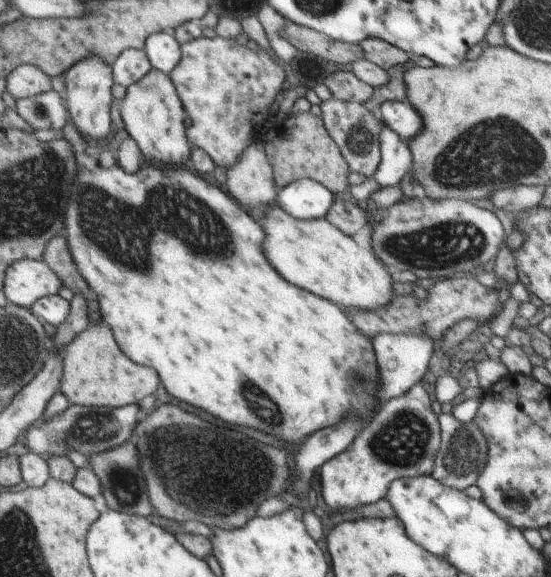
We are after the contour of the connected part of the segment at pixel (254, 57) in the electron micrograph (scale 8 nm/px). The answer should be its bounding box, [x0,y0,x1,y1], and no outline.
[169,38,286,169]

